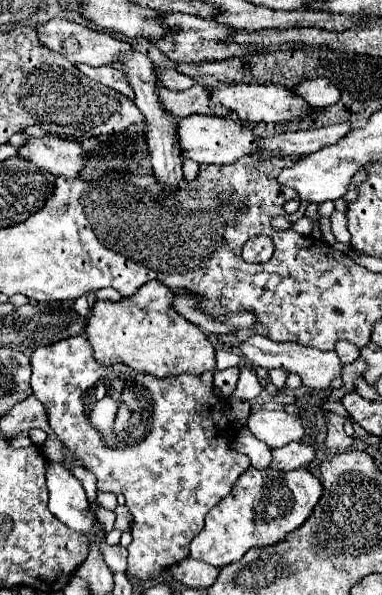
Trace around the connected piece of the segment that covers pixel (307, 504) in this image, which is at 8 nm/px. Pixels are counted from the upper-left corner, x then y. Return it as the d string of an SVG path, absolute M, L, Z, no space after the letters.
M249 467L239 475L233 491L207 513L203 531L191 541L191 557L213 567L225 567L239 561L251 547L275 545L307 521L321 493L323 487L319 479L303 467L287 473Z

